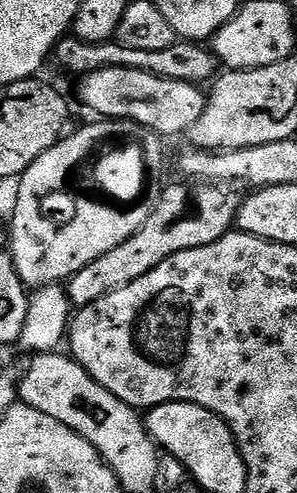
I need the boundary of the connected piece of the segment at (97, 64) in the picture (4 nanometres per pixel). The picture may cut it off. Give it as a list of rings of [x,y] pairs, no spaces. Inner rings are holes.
[[[63,37],[58,40],[57,47],[52,52],[53,62],[58,62],[66,71],[71,71],[75,77],[81,77],[99,71],[105,67],[123,67],[136,69],[140,73],[155,75],[161,79],[179,79],[185,83],[206,85],[219,74],[220,64],[211,50],[206,51],[198,41],[176,41],[168,49],[128,49],[117,41],[108,43],[85,43],[73,37]]]

